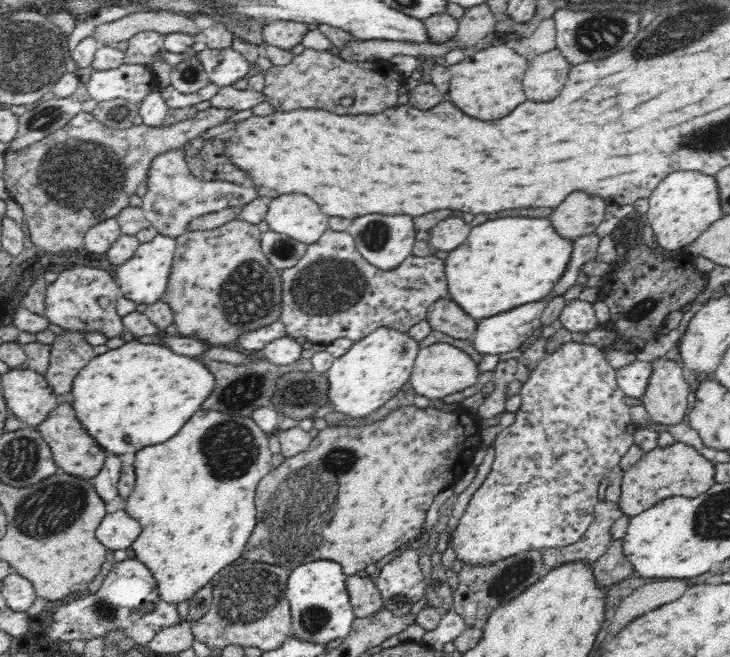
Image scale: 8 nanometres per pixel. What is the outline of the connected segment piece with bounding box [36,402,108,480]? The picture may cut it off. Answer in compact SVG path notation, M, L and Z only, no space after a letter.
M61 402L36 429L49 444L59 472L91 480L98 476L100 470L104 468L108 455L107 452L96 440L88 436L86 429L76 419L76 413L72 413L72 406L70 404Z

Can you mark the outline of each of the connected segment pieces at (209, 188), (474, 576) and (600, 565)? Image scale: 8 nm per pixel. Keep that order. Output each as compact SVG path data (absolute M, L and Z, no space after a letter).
M172 150L157 156L147 171L148 189L143 196L142 210L158 235L172 238L190 231L191 220L231 206L244 206L262 197L251 184L234 184L228 181L200 180L188 170L183 150Z
M526 551L487 567L464 565L458 574L459 584L456 592L453 593L452 609L464 619L467 627L482 629L500 604L504 606L503 604L508 600L518 598L526 588L530 588L540 578L544 578L548 571L544 568L540 551Z
M613 540L608 550L591 565L592 575L600 589L608 590L611 586L619 585L634 574L632 565L622 553L622 540Z

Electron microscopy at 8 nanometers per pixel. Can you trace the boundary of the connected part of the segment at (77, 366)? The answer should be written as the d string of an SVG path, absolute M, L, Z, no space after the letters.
M66 331L52 344L52 354L45 379L59 398L70 393L73 380L94 358L93 347L85 341L84 332Z

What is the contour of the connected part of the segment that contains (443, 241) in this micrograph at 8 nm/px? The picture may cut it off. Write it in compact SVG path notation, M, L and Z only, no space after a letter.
M446 218L429 230L432 246L448 253L459 247L469 234L470 226L460 218Z

